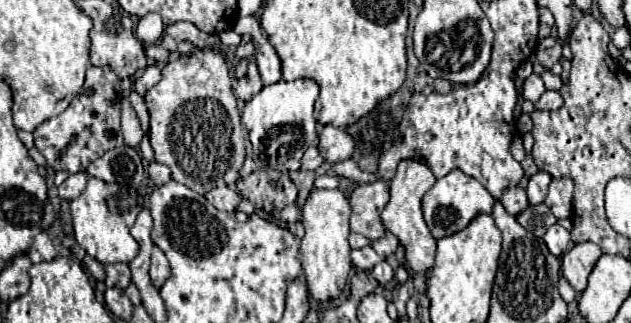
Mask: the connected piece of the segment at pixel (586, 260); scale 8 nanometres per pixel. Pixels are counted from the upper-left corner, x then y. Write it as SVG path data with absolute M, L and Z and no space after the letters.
M577 243L573 245L573 249L563 253L563 277L573 285L577 293L581 293L587 287L587 277L601 255L603 253L599 253L599 245L595 243Z

